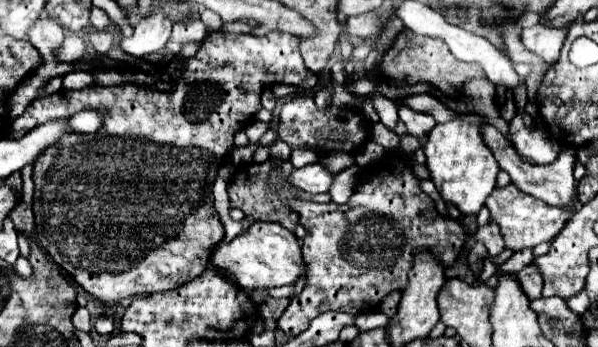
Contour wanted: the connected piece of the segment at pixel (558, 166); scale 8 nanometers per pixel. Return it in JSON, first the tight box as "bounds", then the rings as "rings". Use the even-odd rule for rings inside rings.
{"bounds":[483,125,577,207],"rings":[[[483,125],[483,139],[485,139],[487,147],[493,151],[499,167],[511,175],[513,185],[519,187],[521,191],[525,191],[533,197],[539,197],[541,201],[545,201],[549,205],[555,205],[555,207],[563,207],[565,203],[569,203],[575,197],[575,187],[577,187],[577,181],[573,177],[573,167],[575,167],[575,161],[577,161],[575,147],[563,149],[551,165],[541,167],[541,165],[531,165],[531,163],[523,161],[517,155],[517,151],[513,151],[513,145],[493,125]]]}

